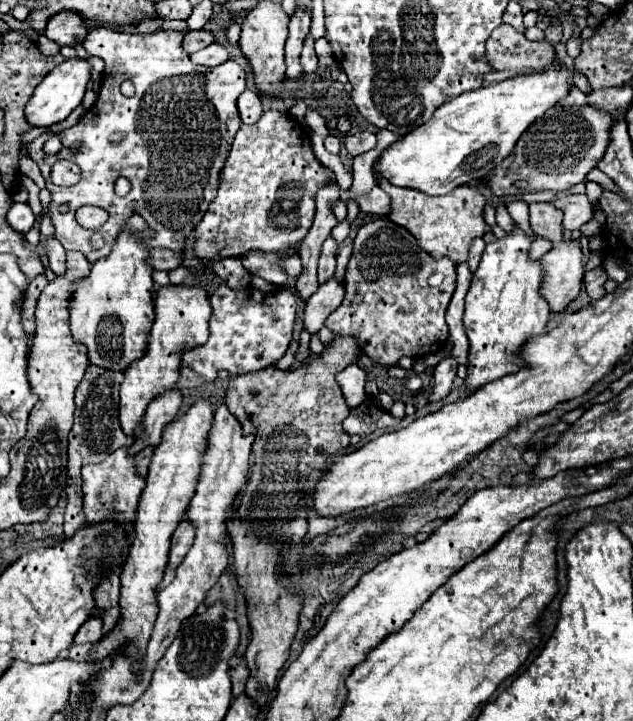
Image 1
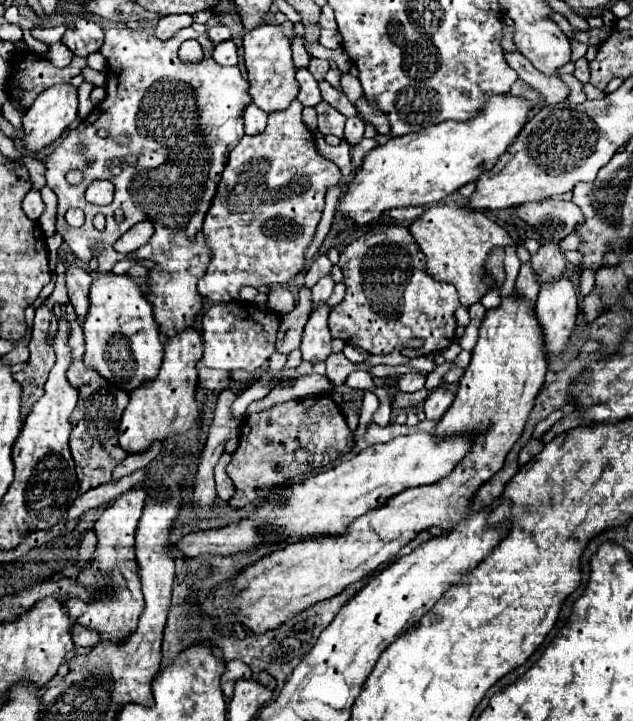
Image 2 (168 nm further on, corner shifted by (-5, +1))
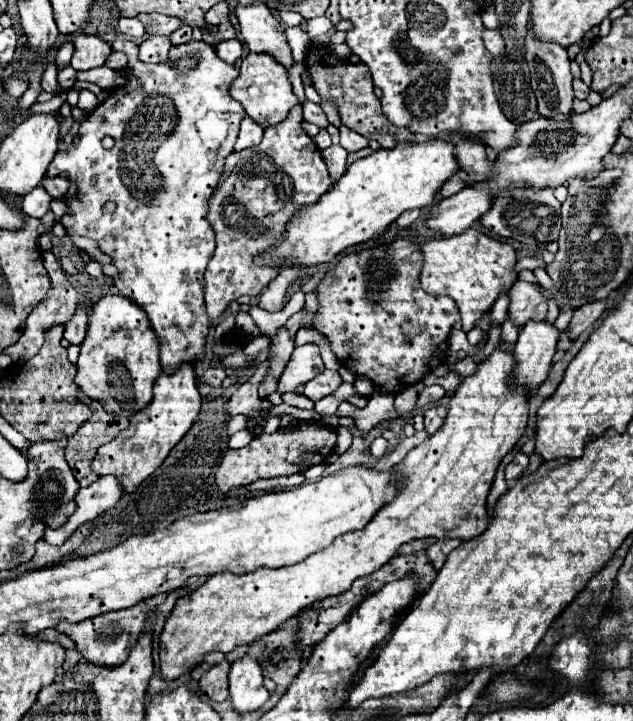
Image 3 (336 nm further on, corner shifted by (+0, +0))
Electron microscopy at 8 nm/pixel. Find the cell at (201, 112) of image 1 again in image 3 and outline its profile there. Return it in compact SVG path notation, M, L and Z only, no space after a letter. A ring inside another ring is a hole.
M115 39L111 47L113 51L125 53L129 59L123 69L127 81L113 87L107 99L81 123L77 133L79 143L71 143L69 147L61 145L61 153L55 155L47 173L51 177L67 173L71 183L63 197L71 215L61 217L67 237L97 239L99 249L113 259L119 269L119 275L115 277L119 293L145 309L151 327L159 337L163 371L173 373L181 363L193 363L197 357L205 355L209 315L203 301L203 273L215 251L215 233L207 221L207 209L209 197L223 171L225 157L233 151L237 141L245 109L229 95L229 89L237 79L237 69L221 61L215 49L205 41L191 39L189 43L171 47L169 59L179 59L191 51L199 51L201 61L187 75L177 75L169 65L143 63L135 41ZM103 135L111 135L115 139L113 149L101 147ZM109 201L115 203L113 211L103 209Z

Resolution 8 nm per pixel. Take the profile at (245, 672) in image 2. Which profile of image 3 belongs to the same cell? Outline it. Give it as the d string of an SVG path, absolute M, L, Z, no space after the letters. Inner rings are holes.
M221 661L219 665L211 667L205 671L199 679L201 691L211 699L211 701L225 701L229 691L227 691L227 673L231 669L229 661Z

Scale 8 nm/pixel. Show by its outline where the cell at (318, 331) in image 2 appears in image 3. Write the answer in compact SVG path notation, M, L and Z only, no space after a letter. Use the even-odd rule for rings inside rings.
M315 343L295 347L283 375L279 377L279 393L295 391L299 385L317 377L323 369L325 367L323 367L323 361L319 355L319 347Z

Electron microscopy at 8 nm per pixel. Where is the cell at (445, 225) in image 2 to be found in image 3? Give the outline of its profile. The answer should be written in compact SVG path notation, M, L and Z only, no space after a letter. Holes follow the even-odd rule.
M473 227L459 235L441 235L427 239L421 245L421 253L421 287L429 295L449 295L455 299L465 333L473 329L475 321L495 303L499 293L509 289L517 281L517 275L513 271L517 261L513 247L509 243L491 239Z

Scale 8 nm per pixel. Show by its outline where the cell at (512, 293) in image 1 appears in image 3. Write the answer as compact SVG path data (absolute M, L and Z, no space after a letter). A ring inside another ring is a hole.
M499 345L487 359L477 363L475 373L463 377L457 391L451 395L449 411L441 429L437 429L437 433L433 433L421 445L411 449L407 457L397 465L395 473L407 477L407 485L361 531L351 531L337 537L327 549L321 549L295 565L277 567L277 569L259 567L245 575L233 575L229 571L211 575L209 583L205 581L199 589L181 597L171 617L167 619L161 633L161 641L159 641L161 677L177 679L179 675L187 673L193 665L201 663L209 651L229 653L235 647L249 645L255 639L275 631L291 617L299 617L299 613L305 607L313 605L315 601L347 591L355 579L371 575L373 571L381 569L391 557L397 555L401 545L413 539L423 539L423 537L453 539L455 537L461 541L469 541L481 535L481 531L489 523L485 501L487 501L487 493L491 489L497 465L515 447L515 443L521 439L527 427L527 417L529 417L527 391L529 389L525 385L513 383L515 365L517 361L515 361L513 351L505 351Z

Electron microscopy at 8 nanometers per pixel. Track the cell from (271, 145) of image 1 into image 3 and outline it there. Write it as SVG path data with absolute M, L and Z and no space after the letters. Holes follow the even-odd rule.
M295 105L287 119L265 129L263 141L245 151L233 151L209 201L207 219L217 237L217 249L205 271L205 303L215 323L231 301L241 295L259 295L281 271L281 263L257 265L255 261L277 241L285 239L287 223L307 205L315 205L329 191L331 177L313 139L301 127L301 107Z

